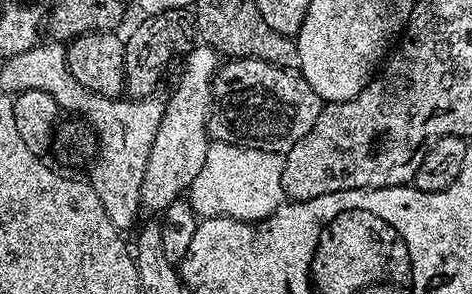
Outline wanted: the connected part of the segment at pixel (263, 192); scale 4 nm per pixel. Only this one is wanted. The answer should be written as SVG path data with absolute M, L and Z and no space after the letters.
M213 141L203 163L203 171L195 175L191 187L187 190L187 200L201 219L230 217L260 223L276 209L280 209L286 200L283 191L284 166L285 159L282 154Z

